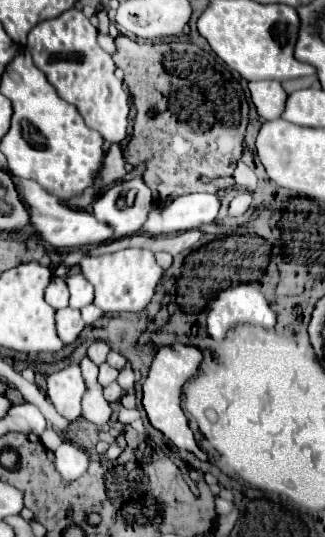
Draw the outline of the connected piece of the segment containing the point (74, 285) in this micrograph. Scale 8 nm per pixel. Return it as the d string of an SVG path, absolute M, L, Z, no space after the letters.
M71 274L65 278L67 288L69 288L69 306L71 308L83 308L93 302L93 286L81 276L81 274Z

